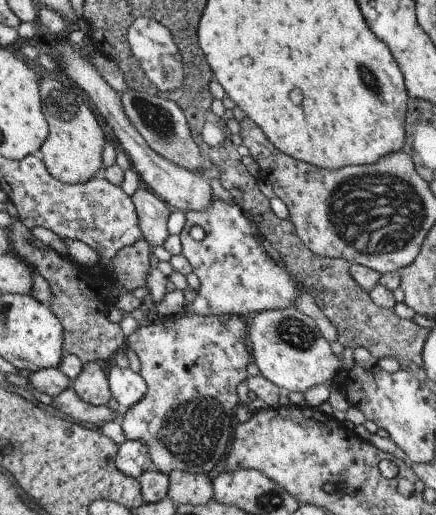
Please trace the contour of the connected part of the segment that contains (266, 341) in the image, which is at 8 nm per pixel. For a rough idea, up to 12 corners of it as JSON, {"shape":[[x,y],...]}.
{"shape":[[295,306],[248,319],[252,360],[289,392],[333,382],[342,359]]}

